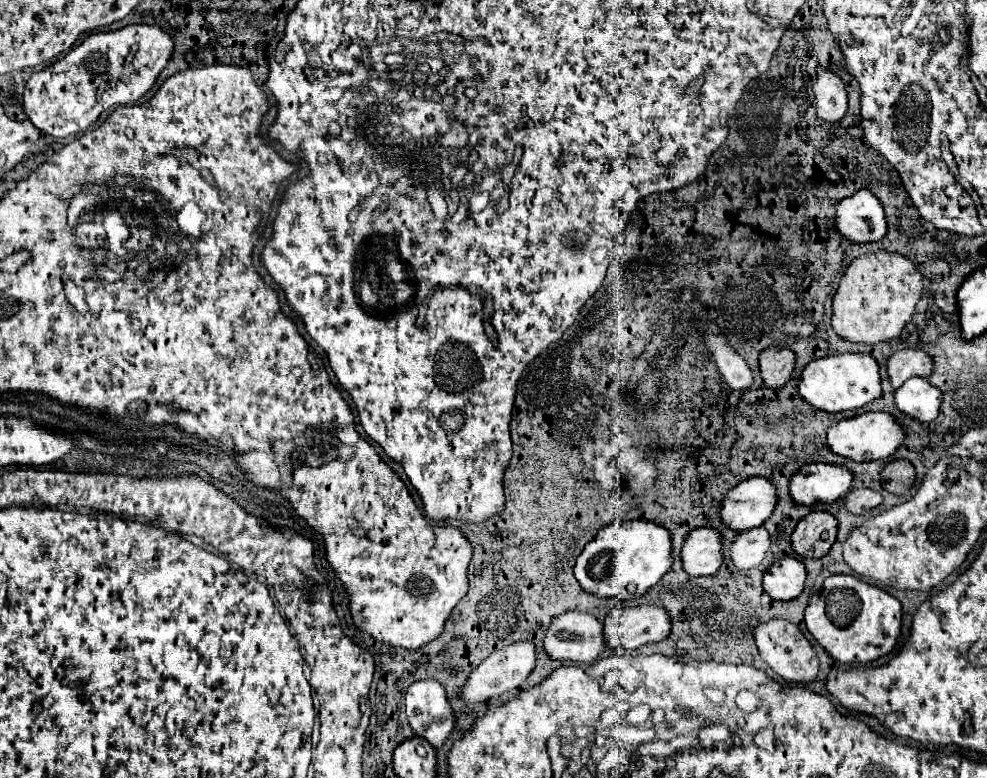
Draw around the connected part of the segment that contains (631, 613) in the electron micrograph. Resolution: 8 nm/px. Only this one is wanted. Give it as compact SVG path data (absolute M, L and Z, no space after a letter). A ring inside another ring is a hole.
M615 607L603 621L607 647L637 649L667 639L671 619L661 607Z

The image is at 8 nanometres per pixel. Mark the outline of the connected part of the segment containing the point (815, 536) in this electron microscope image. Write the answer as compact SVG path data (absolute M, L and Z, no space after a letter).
M813 511L805 515L791 533L791 547L801 557L823 557L837 535L837 519L827 511Z

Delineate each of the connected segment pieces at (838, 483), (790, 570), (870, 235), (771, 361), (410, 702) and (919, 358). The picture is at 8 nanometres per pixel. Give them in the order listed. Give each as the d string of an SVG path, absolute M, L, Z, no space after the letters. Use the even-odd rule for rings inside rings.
M809 463L797 469L789 481L789 495L797 505L833 503L843 497L853 483L853 475L839 465Z
M795 557L777 559L763 573L763 589L771 599L791 601L801 595L807 571L805 565Z
M867 189L841 199L835 213L835 231L841 239L857 245L881 241L887 233L887 223L879 199Z
M769 347L759 353L759 369L761 369L761 379L765 387L777 389L783 387L795 365L795 353L783 347Z
M417 681L409 687L405 697L407 721L417 737L427 739L435 749L445 743L453 731L455 717L439 681Z
M903 349L889 357L887 373L891 385L897 389L911 377L929 377L933 369L933 359L919 349Z

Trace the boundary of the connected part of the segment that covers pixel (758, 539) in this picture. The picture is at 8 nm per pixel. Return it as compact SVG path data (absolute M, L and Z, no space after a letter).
M763 527L747 529L739 533L729 549L731 561L737 569L753 569L757 567L771 547L771 537Z

